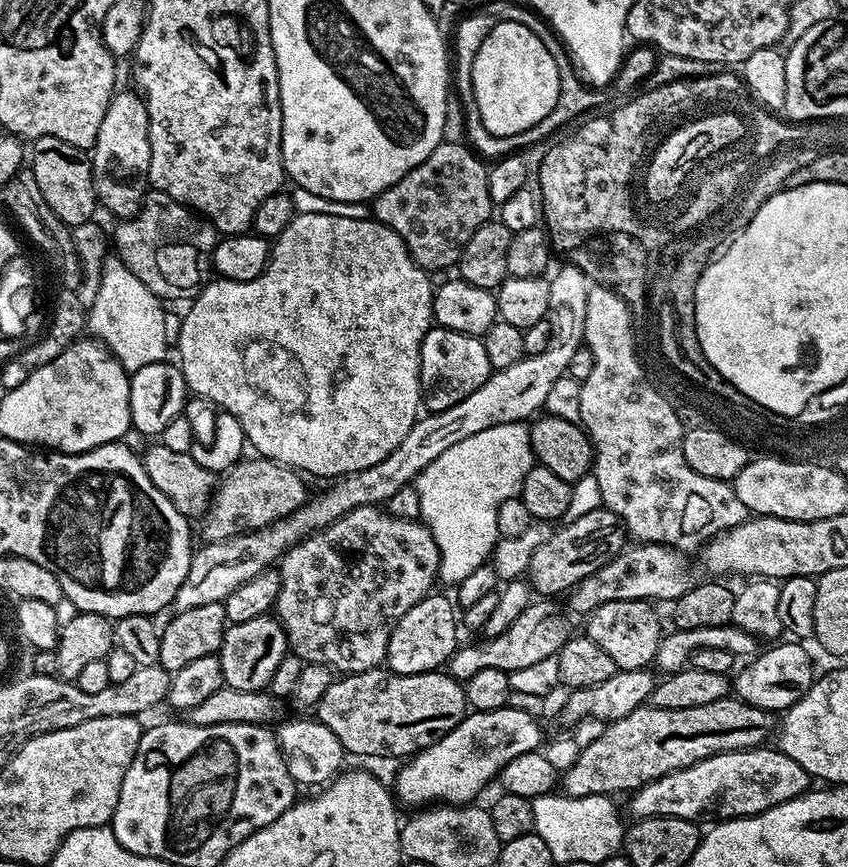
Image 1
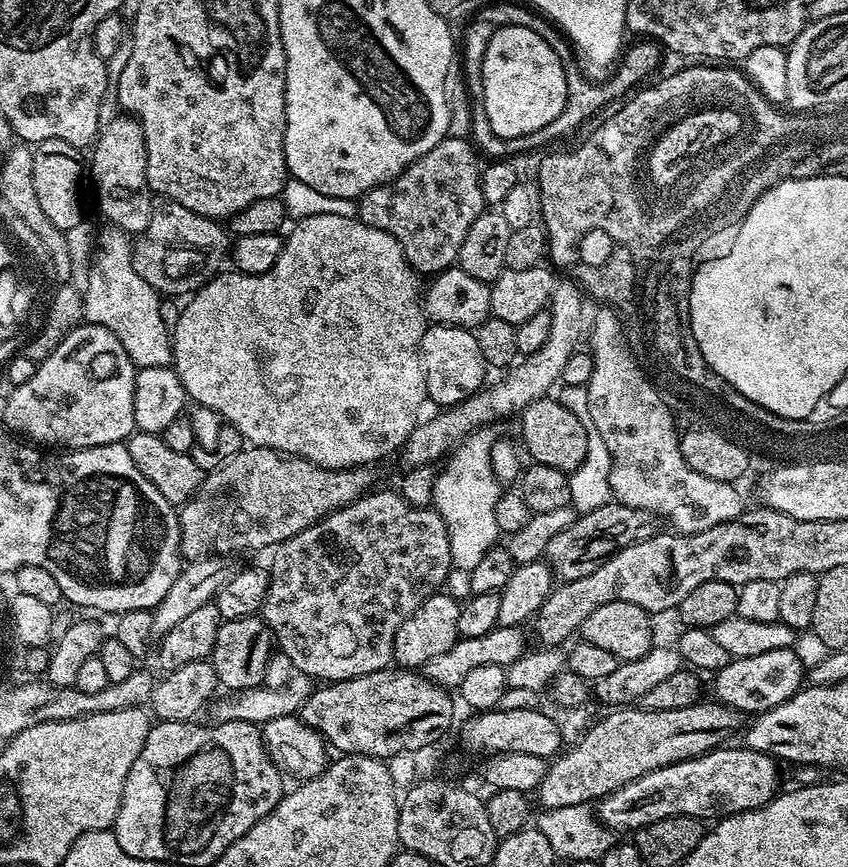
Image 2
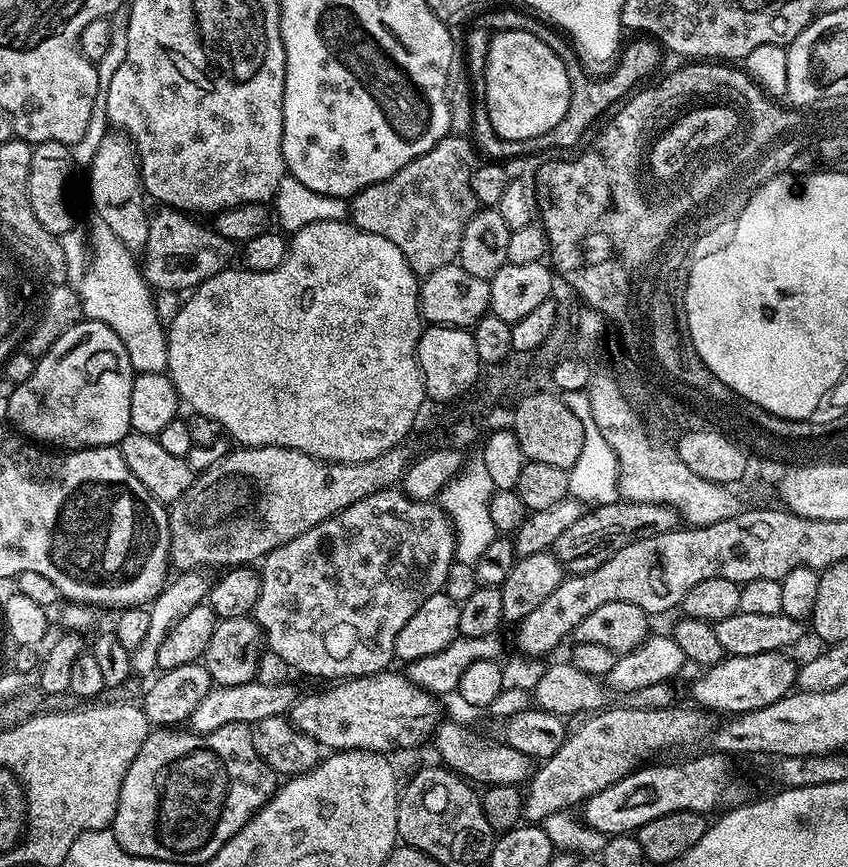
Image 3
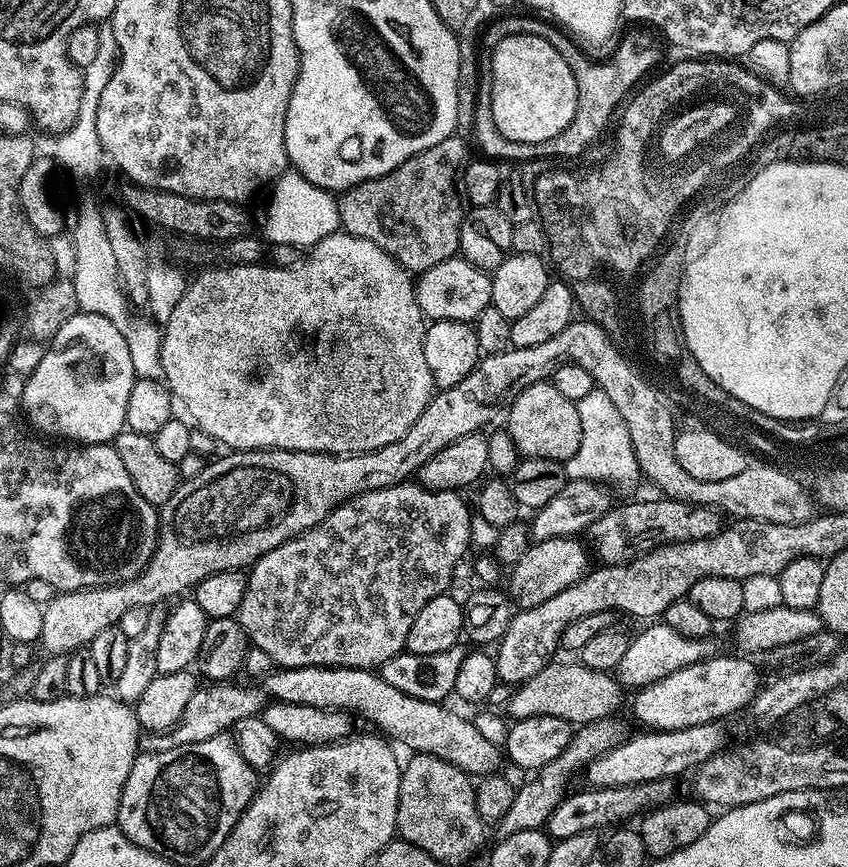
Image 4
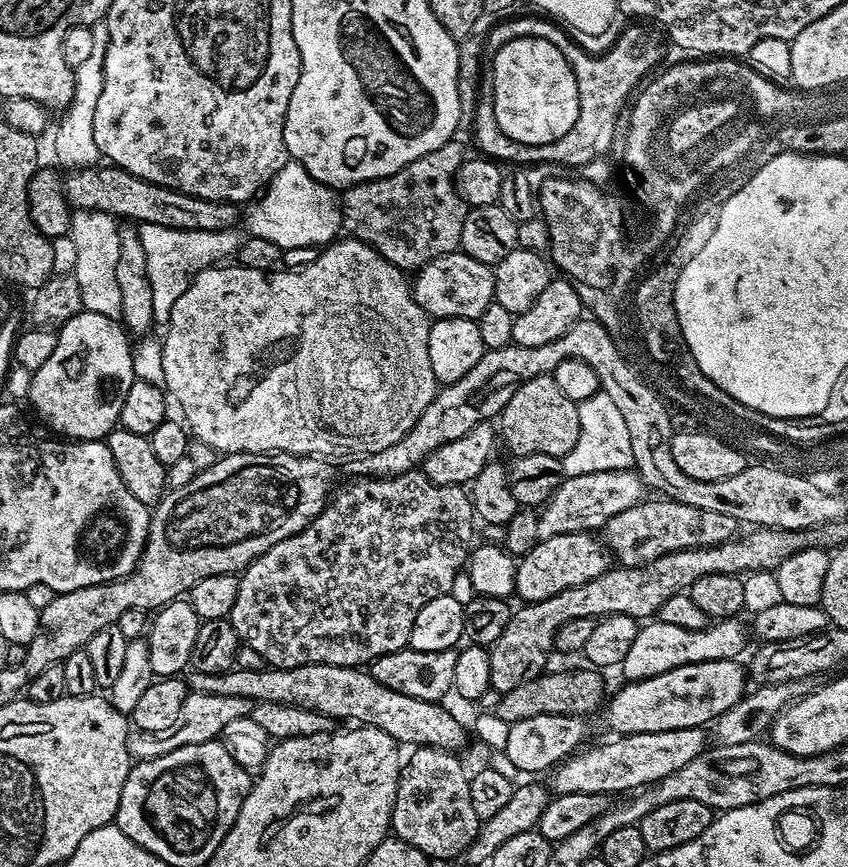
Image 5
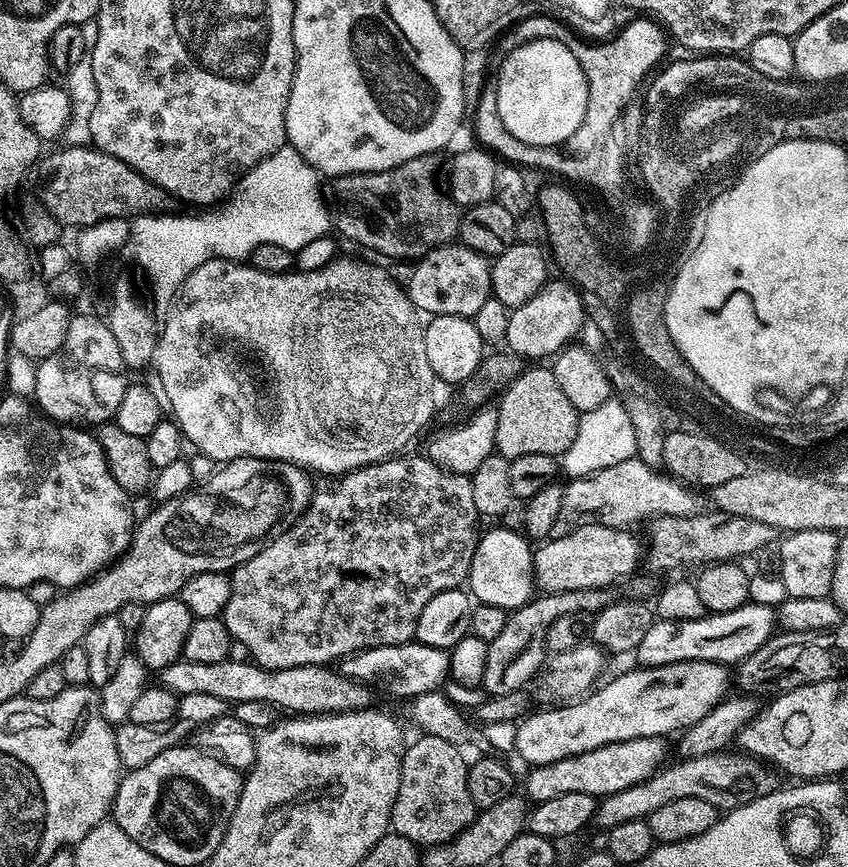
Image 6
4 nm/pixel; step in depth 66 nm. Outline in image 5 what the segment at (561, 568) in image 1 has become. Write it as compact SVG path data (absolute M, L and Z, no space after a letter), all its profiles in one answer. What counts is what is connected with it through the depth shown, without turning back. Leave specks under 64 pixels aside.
M645 498L640 503L614 514L602 529L609 553L616 556L621 565L637 568L654 558L687 548L709 548L733 539L737 535L738 521L730 514L717 514L715 510L698 510L698 506L686 506L667 498Z

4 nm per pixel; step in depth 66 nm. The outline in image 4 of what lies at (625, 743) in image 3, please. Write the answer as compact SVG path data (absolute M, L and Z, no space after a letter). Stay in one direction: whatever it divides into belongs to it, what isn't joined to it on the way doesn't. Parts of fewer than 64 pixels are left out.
M616 718L595 720L577 727L573 731L572 741L561 750L558 758L554 758L554 762L550 762L544 768L539 769L535 775L526 780L524 785L517 788L514 794L514 802L510 805L506 818L502 818L498 825L499 835L505 837L510 834L518 834L518 830L543 829L548 823L550 814L554 814L554 810L563 802L566 795L564 787L567 786L568 779L579 768L580 771L587 769L592 761L611 751L612 748L617 748L625 739L626 731L624 732L623 726L618 721L619 719Z

